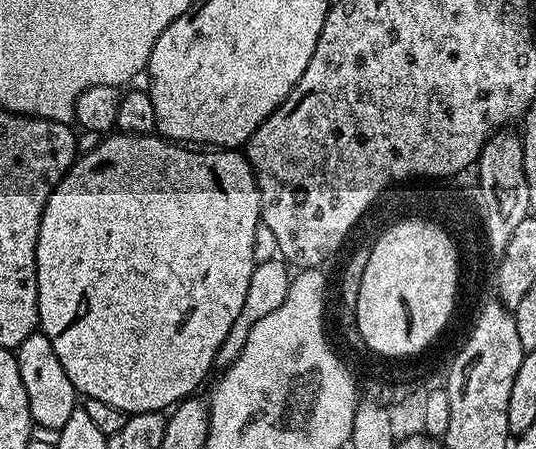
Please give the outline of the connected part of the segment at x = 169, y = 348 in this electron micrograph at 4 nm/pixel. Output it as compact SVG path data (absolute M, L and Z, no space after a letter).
M117 131L117 132L114 132L114 133L113 133L113 134L112 134L112 135L109 135L109 136L106 136L106 137L105 137L105 138L104 138L104 139L103 139L103 140L101 140L101 142L100 142L100 143L99 143L99 145L98 145L98 146L97 146L97 147L95 147L95 149L94 149L94 150L93 150L93 151L91 151L91 152L90 152L90 153L82 153L82 154L80 154L80 156L78 156L78 158L77 158L77 160L76 160L76 161L74 161L74 163L73 163L73 166L71 166L71 167L70 167L70 169L69 169L69 170L68 170L68 171L67 171L67 175L66 175L66 176L65 176L65 177L64 177L64 179L63 179L63 180L62 180L62 181L61 181L61 182L59 182L59 183L58 183L58 184L57 184L57 186L56 186L56 187L55 187L55 191L54 191L54 192L53 192L53 193L52 193L52 195L51 195L51 196L50 196L50 197L49 197L49 198L48 198L48 199L47 199L47 207L46 207L46 208L45 208L45 210L44 210L44 211L43 211L43 215L42 215L42 216L41 216L41 226L40 226L40 227L39 227L39 235L38 235L38 236L37 236L37 319L38 319L38 322L39 322L39 329L40 329L40 332L42 332L42 333L45 333L45 334L46 334L46 335L47 335L47 339L51 339L51 347L55 347L55 355L59 355L59 363L63 363L63 371L67 371L67 379L71 379L71 383L72 383L72 384L73 384L73 385L74 385L74 387L76 387L76 389L77 389L77 392L78 392L78 394L80 394L80 396L81 396L81 397L82 397L82 398L86 398L86 397L90 397L90 398L91 398L91 399L100 399L100 401L101 401L101 402L103 402L103 403L111 403L111 407L119 407L119 411L123 411L123 412L124 412L124 413L125 413L125 414L126 414L126 415L128 415L128 414L131 414L131 413L142 413L142 412L143 412L143 411L155 411L155 412L156 412L156 413L160 413L160 412L162 412L162 411L169 411L169 410L172 410L172 409L173 409L173 408L174 408L174 406L176 406L176 405L177 405L177 404L178 404L178 403L180 403L180 402L182 402L182 401L184 401L184 400L185 400L185 398L187 398L187 397L192 397L192 396L194 396L194 394L196 394L196 393L197 393L197 392L198 392L198 390L197 390L197 388L199 388L199 387L200 387L200 385L201 385L201 384L203 384L203 383L204 383L204 381L205 381L205 376L207 376L207 375L208 375L208 373L211 373L211 370L212 370L212 369L213 369L213 360L214 360L214 359L215 359L215 355L216 355L216 354L217 354L217 352L218 352L218 351L219 351L219 343L223 343L223 339L227 339L227 331L231 331L231 323L235 323L235 319L236 319L236 317L237 317L237 316L239 316L239 311L243 311L243 299L247 299L247 283L248 283L248 281L249 281L249 280L251 280L251 271L252 271L252 270L253 270L253 267L254 267L254 264L255 264L255 256L254 256L254 257L253 257L253 252L255 252L255 251L256 251L256 249L257 249L257 229L258 229L258 233L259 233L259 226L260 226L260 225L261 225L261 200L260 200L260 199L259 199L259 187L258 187L258 186L257 186L257 180L256 180L256 179L255 179L255 175L254 175L254 174L253 174L253 168L252 168L252 167L250 167L250 165L249 165L249 161L248 161L248 159L247 159L247 158L245 158L245 155L244 155L244 152L241 152L241 151L238 151L238 150L237 150L237 149L218 149L218 148L214 148L214 149L213 149L213 150L212 150L212 151L202 151L202 150L201 150L201 149L200 149L200 148L197 148L197 147L186 147L186 146L185 146L185 145L184 145L184 144L181 144L181 143L174 143L174 142L172 142L172 141L170 141L170 140L168 140L168 139L166 139L166 138L164 138L164 137L162 137L162 136L160 136L160 135L142 135L142 134L139 134L139 133L123 133L123 132L120 132L120 131Z

